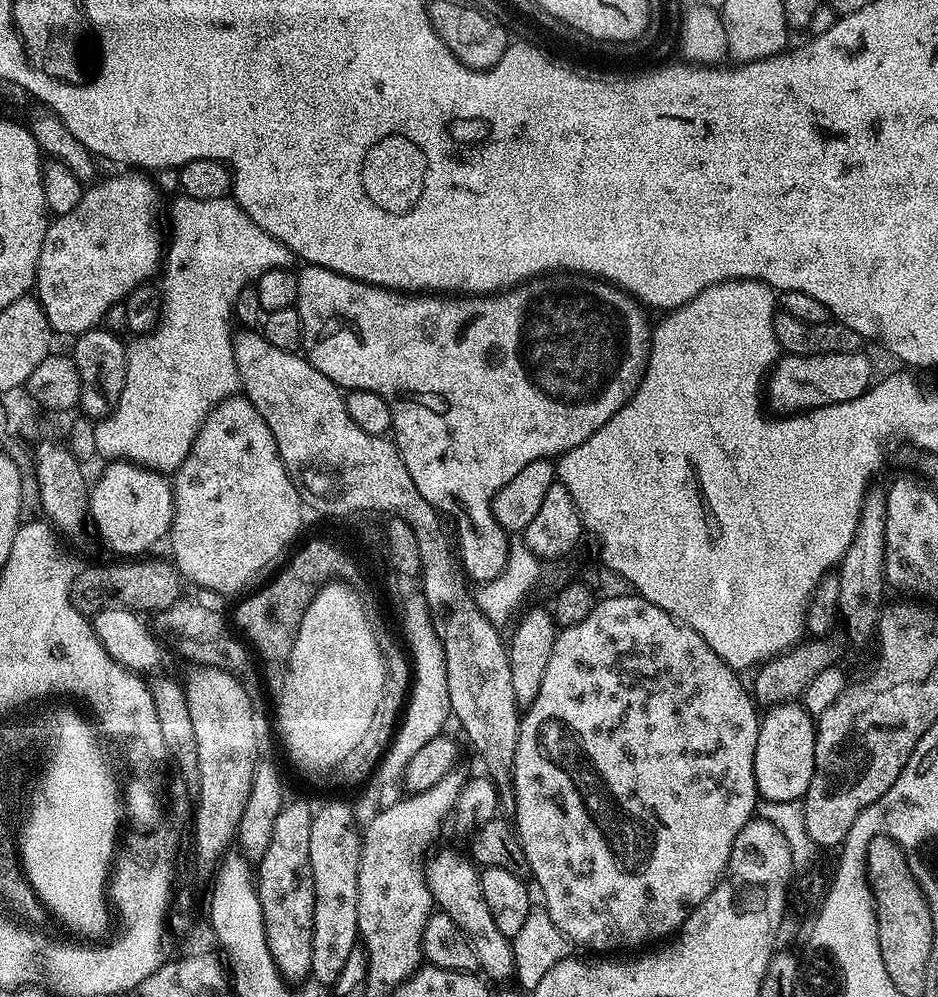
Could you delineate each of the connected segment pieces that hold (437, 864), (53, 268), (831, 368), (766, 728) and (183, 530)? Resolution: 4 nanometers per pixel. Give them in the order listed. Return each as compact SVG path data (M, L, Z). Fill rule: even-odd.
M438 852L426 864L428 889L435 907L448 915L464 931L469 944L475 951L479 971L489 981L511 981L516 971L512 942L510 937L502 934L502 930L498 930L498 926L494 926L494 918L490 915L490 909L486 906L486 898L482 895L480 872L477 865L467 855L464 855L464 857L458 856L454 852Z
M140 170L121 172L124 172L121 176L112 176L101 184L85 187L78 206L65 216L56 216L48 225L36 267L34 296L40 301L53 333L89 332L103 321L110 306L127 300L139 284L149 283L152 275L161 271L166 248L163 243L160 245L156 219L160 216L162 193L151 175Z
M863 351L821 356L781 355L766 380L767 407L769 404L776 414L799 414L809 408L860 399L874 383L872 364L864 355Z
M783 702L773 704L763 713L758 734L758 746L754 750L754 774L756 791L766 800L799 800L807 792L816 769L816 725L814 717L803 703Z
M232 394L227 399L220 401L215 408L209 412L208 417L200 424L196 437L194 438L182 466L177 468L174 479L170 484L172 494L172 527L166 537L167 543L172 543L172 556L181 577L188 580L196 588L205 588L222 593L226 598L231 597L231 592L236 592L239 588L247 589L252 579L267 566L271 560L276 560L284 552L284 547L295 538L300 532L300 508L302 509L302 499L300 491L297 490L295 482L284 468L282 458L278 454L278 446L274 442L274 434L270 434L270 426L258 414L258 410L253 406L248 397L243 394Z

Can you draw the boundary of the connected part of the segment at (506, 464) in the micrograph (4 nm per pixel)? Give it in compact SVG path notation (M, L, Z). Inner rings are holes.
M308 264L304 266L304 269L299 269L298 272L298 294L296 295L294 307L296 307L298 314L302 318L302 330L304 331L302 348L306 353L306 359L322 374L326 374L326 378L334 381L341 390L351 390L354 388L358 390L370 390L374 394L381 396L386 402L386 406L392 415L391 431L393 433L396 432L396 436L394 435L396 449L402 454L402 462L406 462L406 470L410 470L410 478L414 478L414 486L418 486L418 494L422 494L422 498L426 498L426 502L430 502L437 510L444 514L447 514L451 510L452 500L457 500L468 511L469 518L476 524L482 523L484 516L486 520L486 513L492 507L492 499L496 496L496 491L502 486L506 486L506 482L510 482L510 478L514 478L514 474L518 474L518 470L522 470L522 466L530 466L530 462L534 462L535 460L559 458L574 446L586 442L586 438L590 438L590 434L594 434L594 430L598 430L603 424L610 422L610 418L614 418L614 414L618 414L618 410L622 410L622 406L626 406L626 402L638 390L638 386L642 382L644 371L648 365L648 355L652 350L653 325L651 323L648 324L647 314L649 315L649 313L642 307L640 300L636 296L629 294L622 287L612 292L612 288L607 288L607 286L601 286L600 284L592 284L592 280L554 278L553 280L540 280L540 284L532 284L530 281L526 281L512 286L507 290L497 291L495 294L409 294L404 290L379 288L377 284L367 284L361 280L355 280L349 276L338 274L329 268L323 268L317 264Z

